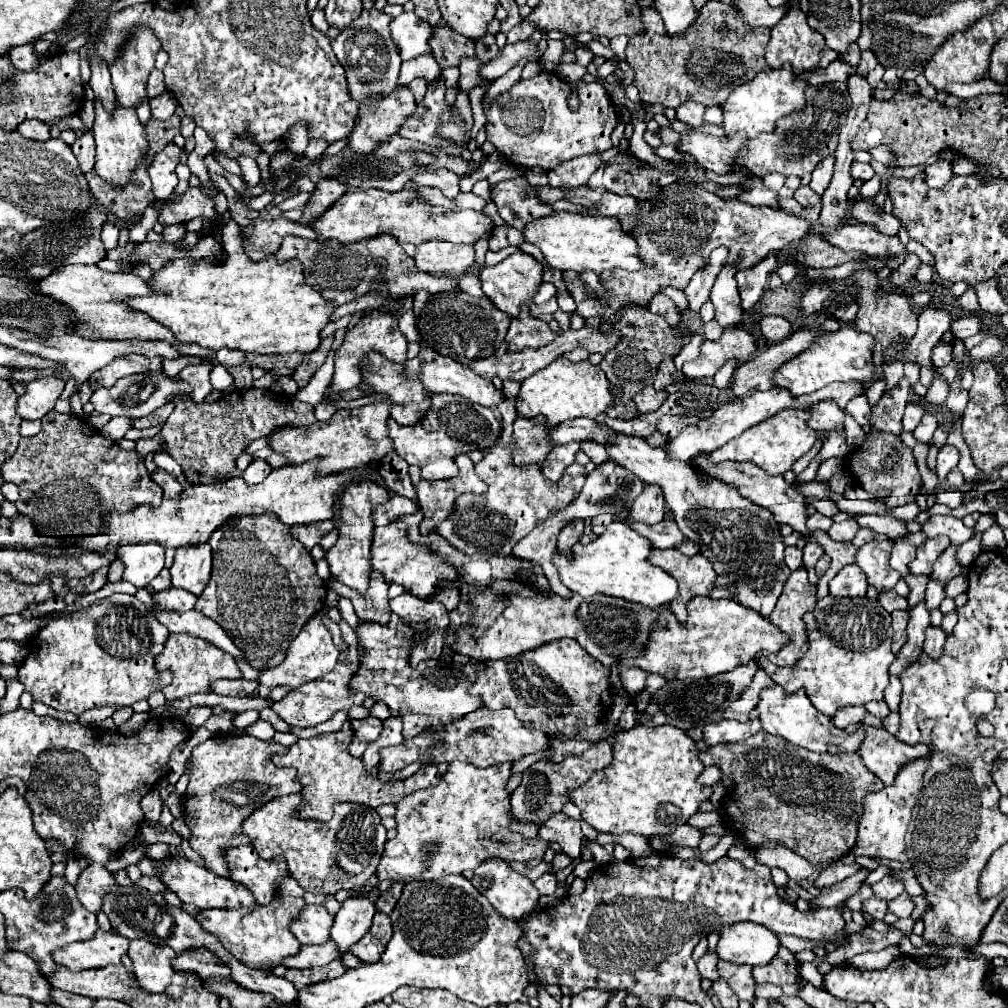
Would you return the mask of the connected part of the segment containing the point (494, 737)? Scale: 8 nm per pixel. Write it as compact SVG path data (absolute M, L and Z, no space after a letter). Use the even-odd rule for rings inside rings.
M479 708L461 720L447 724L443 730L431 730L431 732L421 732L411 740L405 740L399 746L385 748L381 754L381 770L383 772L397 772L413 762L419 764L439 764L439 762L469 762L479 768L489 768L491 764L501 764L501 762L515 762L527 754L537 754L537 752L549 752L551 744L543 732L527 730L525 724L515 716L511 708L503 710L489 710L489 708Z

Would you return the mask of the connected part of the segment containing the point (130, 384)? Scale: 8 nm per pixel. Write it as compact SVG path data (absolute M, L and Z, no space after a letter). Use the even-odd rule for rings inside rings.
M145 372L145 374L133 374L125 376L123 380L115 382L111 388L97 388L91 396L91 404L95 406L95 412L99 414L109 414L109 416L125 416L125 418L141 418L157 410L167 402L169 396L173 394L189 394L191 388L185 382L171 382L165 374L161 372Z

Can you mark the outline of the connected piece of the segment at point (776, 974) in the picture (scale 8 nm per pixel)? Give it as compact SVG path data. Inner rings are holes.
M779 948L779 954L767 966L755 966L753 978L757 984L793 984L797 980L797 964L795 956L787 948Z

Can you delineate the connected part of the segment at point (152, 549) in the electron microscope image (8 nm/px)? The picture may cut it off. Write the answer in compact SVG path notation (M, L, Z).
M159 544L123 546L119 548L119 560L125 564L123 580L145 588L163 570L165 548L159 548Z

